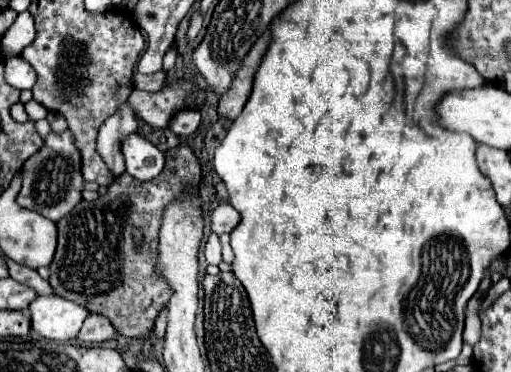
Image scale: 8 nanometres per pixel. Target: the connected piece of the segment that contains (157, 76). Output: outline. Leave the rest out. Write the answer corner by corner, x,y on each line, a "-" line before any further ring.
161,69
161,73
151,73
151,75
141,75
141,73
135,73
133,77
133,83
135,83
135,89
143,89
143,91
159,91
165,83
165,71

